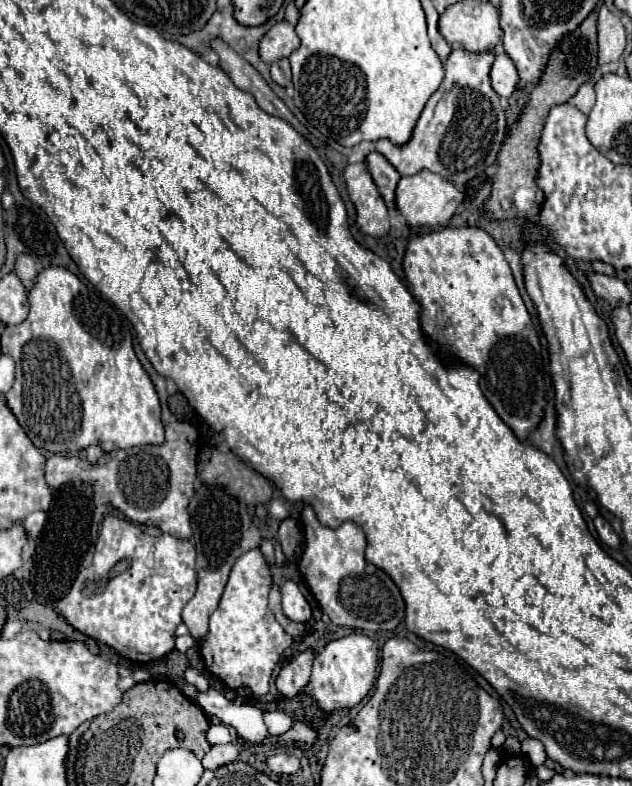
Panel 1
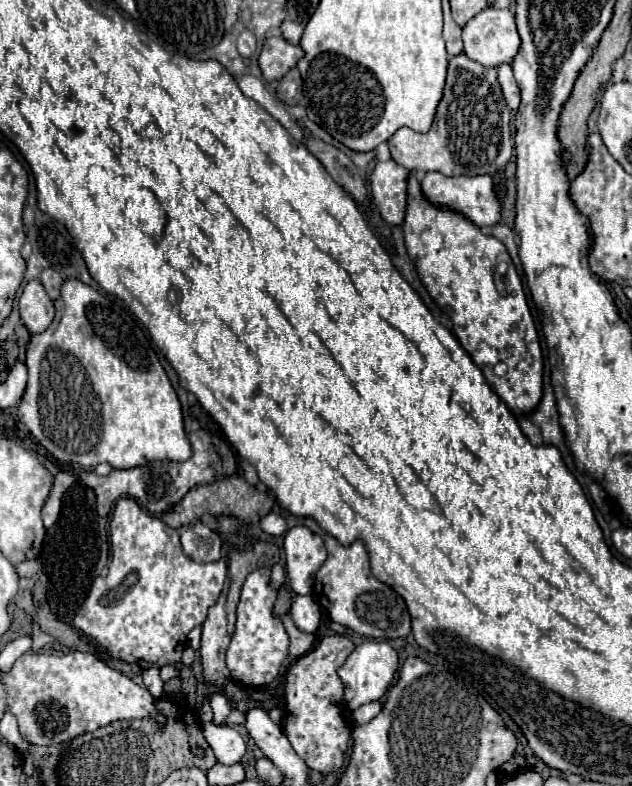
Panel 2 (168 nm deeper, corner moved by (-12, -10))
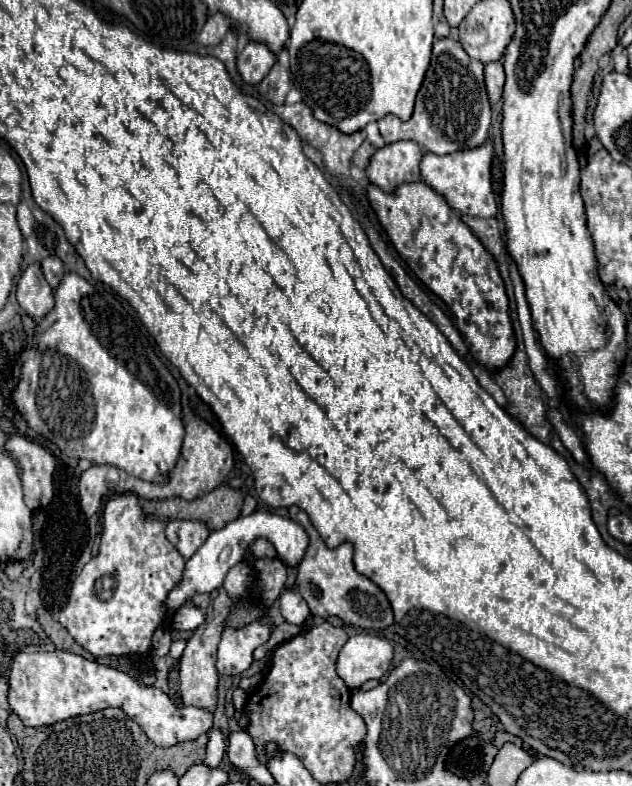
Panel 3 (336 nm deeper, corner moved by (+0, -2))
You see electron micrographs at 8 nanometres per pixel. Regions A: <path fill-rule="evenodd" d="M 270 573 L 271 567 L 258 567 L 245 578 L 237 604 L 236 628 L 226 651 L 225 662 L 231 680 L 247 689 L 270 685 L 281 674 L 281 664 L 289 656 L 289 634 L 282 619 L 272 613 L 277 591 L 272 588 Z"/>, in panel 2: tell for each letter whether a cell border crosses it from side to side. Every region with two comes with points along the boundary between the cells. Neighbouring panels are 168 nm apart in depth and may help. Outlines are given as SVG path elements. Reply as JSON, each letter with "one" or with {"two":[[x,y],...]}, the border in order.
{"A":"one"}

